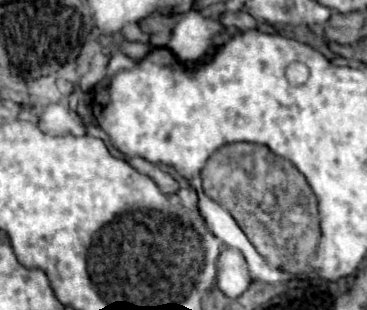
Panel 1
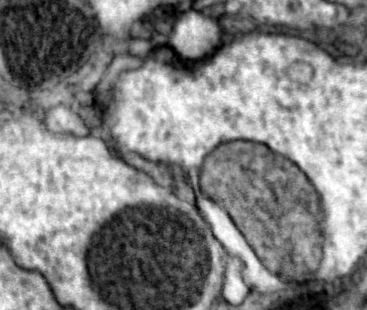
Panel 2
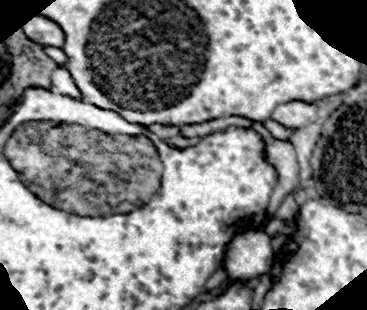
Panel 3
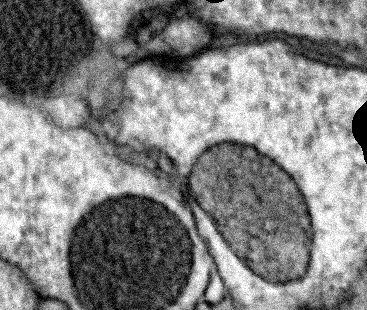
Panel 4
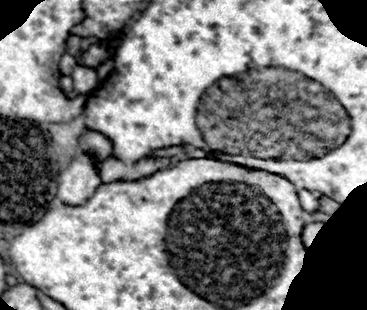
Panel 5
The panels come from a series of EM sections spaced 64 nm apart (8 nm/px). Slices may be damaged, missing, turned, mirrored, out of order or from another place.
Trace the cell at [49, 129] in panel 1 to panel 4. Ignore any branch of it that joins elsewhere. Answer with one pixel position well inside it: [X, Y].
[68, 112]

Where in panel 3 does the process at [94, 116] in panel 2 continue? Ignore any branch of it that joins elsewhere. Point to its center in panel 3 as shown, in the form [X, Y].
[280, 132]

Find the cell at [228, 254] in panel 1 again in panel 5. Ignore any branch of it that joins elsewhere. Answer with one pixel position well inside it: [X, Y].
[309, 201]

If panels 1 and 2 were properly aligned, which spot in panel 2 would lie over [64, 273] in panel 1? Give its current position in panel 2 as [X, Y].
[63, 274]

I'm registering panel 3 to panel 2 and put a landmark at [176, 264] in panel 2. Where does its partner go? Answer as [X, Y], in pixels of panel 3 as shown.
[124, 64]

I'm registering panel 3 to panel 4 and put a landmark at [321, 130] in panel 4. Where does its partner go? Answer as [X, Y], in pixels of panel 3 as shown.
[84, 270]

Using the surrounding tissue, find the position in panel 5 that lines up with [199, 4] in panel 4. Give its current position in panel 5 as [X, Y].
[80, 24]

